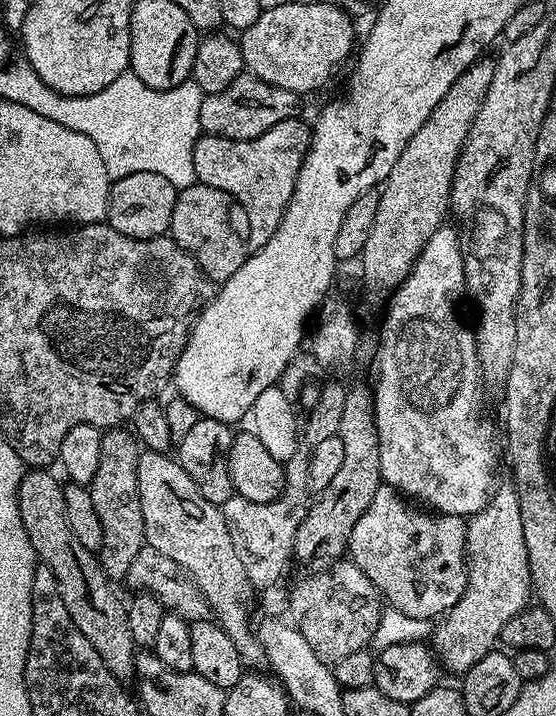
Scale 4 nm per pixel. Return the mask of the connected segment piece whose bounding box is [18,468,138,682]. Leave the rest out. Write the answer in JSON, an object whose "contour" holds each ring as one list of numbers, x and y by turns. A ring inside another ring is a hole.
{"contour":[[42,468,25,471,18,488,18,506,22,526,26,526,26,538,30,538,30,546,34,546,37,561,54,573,58,594,66,610,70,610,74,626,86,634,87,641,98,650,110,674,121,682,131,681,136,671,138,646,134,638,130,638,125,601,116,597,113,581,102,570,97,553,86,550,86,546,74,538,74,530,66,514,65,485,59,484,50,473]]}

